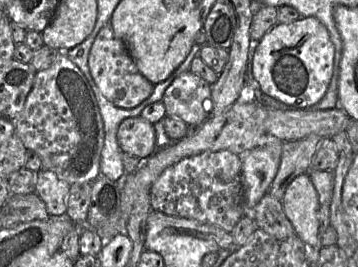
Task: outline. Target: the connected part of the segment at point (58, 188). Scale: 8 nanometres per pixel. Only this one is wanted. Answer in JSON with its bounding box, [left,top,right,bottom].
[35,170,70,216]

